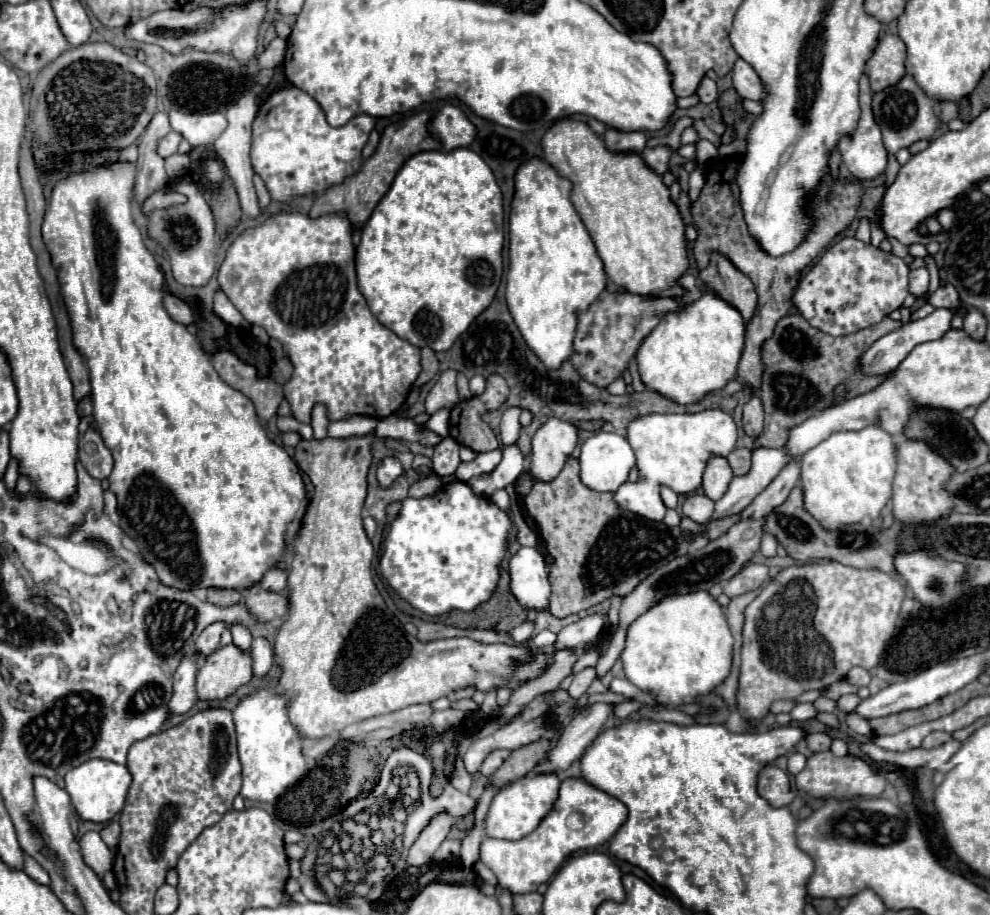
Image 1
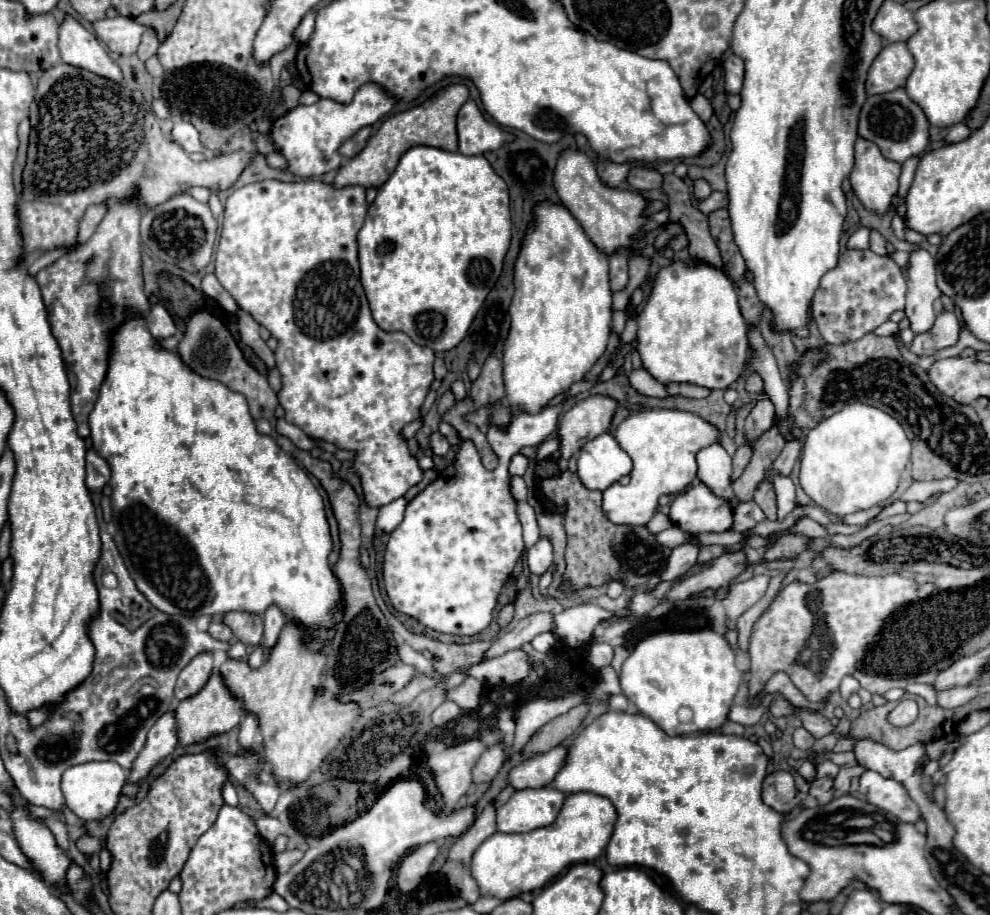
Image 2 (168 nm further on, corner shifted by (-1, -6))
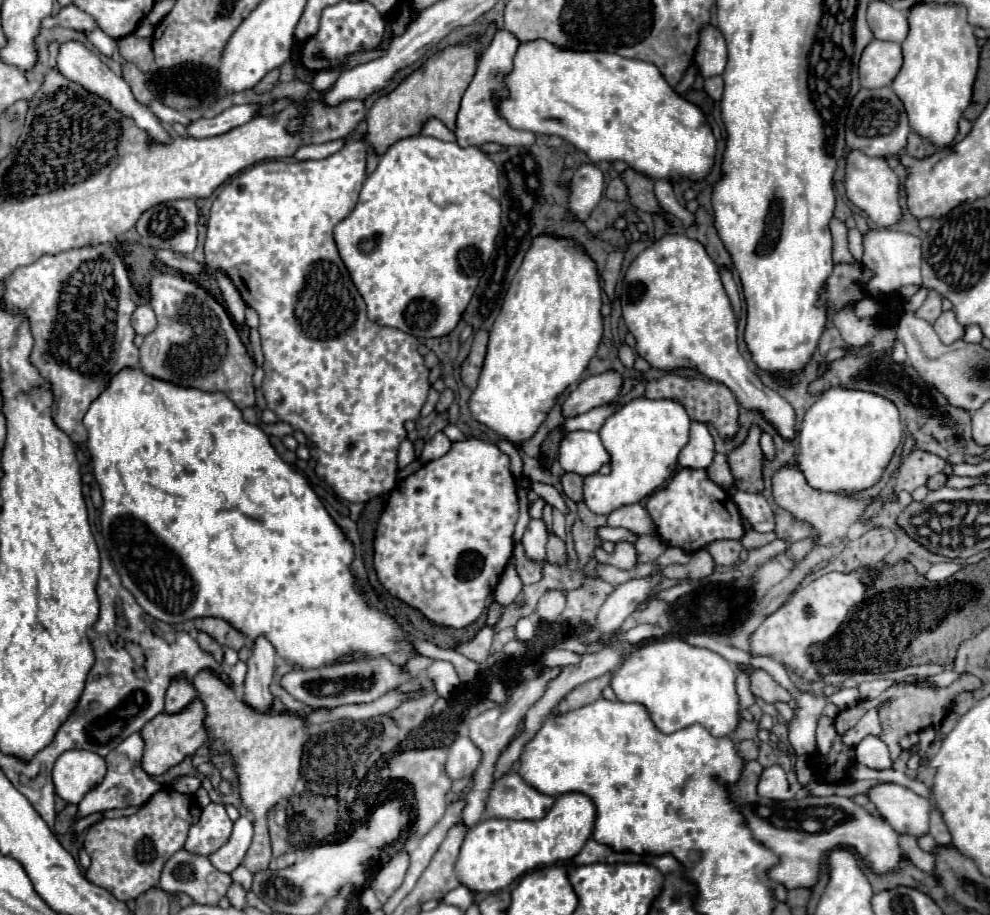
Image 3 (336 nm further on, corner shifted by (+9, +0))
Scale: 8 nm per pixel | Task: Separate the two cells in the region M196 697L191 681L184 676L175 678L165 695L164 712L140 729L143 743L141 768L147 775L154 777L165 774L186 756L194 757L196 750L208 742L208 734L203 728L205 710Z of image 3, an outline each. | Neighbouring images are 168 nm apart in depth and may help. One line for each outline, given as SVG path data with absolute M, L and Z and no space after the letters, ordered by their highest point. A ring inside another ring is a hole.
M184 676L177 677L170 682L169 689L167 689L164 711L169 715L178 714L188 709L196 697L197 693L195 693L191 681Z
M195 698L188 709L172 715L164 711L153 718L153 721L142 726L140 736L143 743L141 760L143 771L151 777L159 776L165 774L169 768L177 766L186 756L194 757L196 750L208 742L208 734L203 728L204 719L205 710L202 707L202 702Z

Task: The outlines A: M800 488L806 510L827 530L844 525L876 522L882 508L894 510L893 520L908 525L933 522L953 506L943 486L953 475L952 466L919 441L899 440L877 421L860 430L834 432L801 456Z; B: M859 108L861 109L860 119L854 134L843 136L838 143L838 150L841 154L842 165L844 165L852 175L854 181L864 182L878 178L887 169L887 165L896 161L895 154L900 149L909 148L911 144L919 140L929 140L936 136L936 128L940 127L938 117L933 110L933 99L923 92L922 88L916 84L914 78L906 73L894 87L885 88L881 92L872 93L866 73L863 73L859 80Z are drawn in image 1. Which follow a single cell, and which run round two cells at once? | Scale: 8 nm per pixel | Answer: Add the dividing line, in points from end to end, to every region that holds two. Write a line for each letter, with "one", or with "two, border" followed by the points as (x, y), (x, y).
A: two, border (900, 440), (896, 450), (896, 469), (892, 482), (889, 506)
B: two, border (873, 93), (871, 95), (871, 111), (881, 133), (882, 143), (887, 152), (889, 163)

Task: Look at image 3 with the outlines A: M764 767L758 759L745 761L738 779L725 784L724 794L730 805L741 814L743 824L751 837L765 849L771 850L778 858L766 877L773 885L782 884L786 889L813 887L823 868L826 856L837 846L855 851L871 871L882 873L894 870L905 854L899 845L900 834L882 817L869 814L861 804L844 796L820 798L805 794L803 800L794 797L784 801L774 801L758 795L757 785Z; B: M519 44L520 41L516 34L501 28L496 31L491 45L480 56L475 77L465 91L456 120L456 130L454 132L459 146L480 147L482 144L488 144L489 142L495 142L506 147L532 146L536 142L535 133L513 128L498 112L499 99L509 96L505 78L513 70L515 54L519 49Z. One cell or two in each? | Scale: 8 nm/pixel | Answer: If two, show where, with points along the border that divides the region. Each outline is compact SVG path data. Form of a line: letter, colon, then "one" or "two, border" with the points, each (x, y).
A: one
B: one

